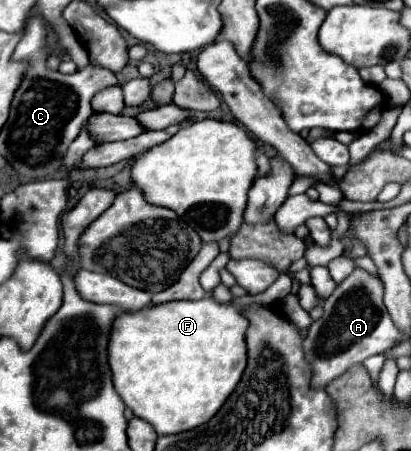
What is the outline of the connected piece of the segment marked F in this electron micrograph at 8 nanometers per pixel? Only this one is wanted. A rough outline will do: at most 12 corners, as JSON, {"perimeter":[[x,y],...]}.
{"perimeter":[[211,297],[123,311],[107,355],[157,435],[207,423],[247,363]]}

